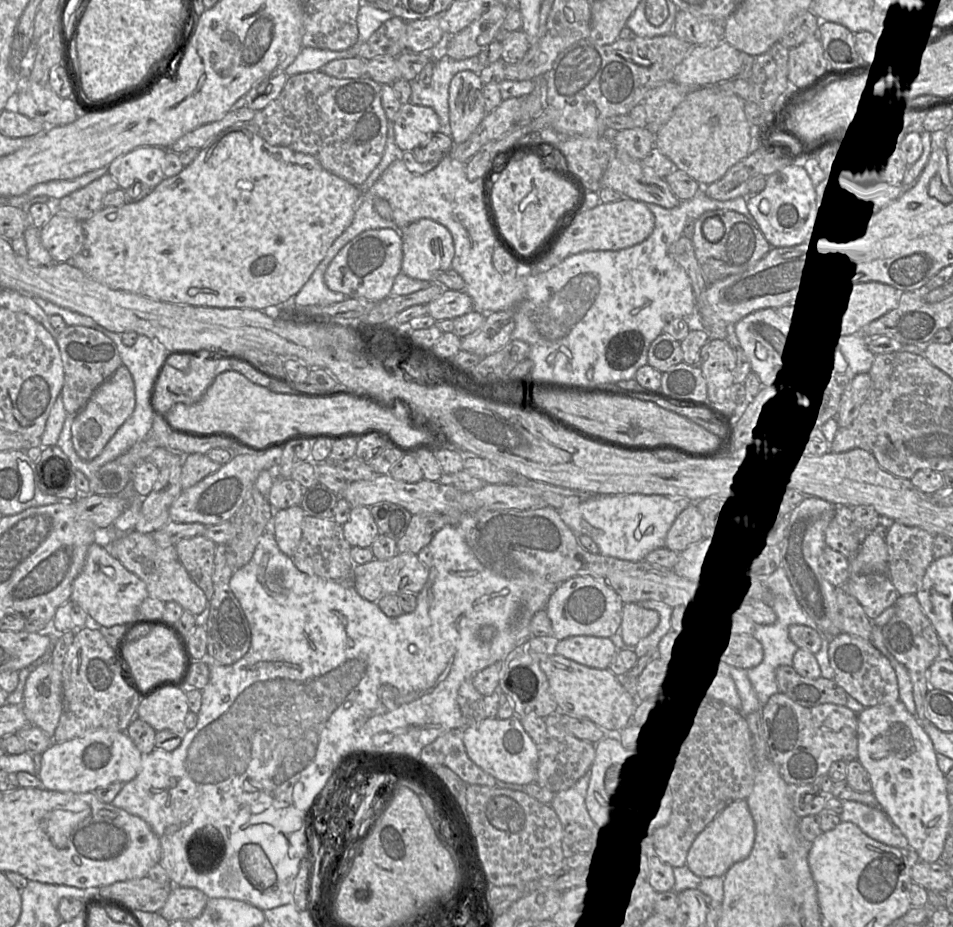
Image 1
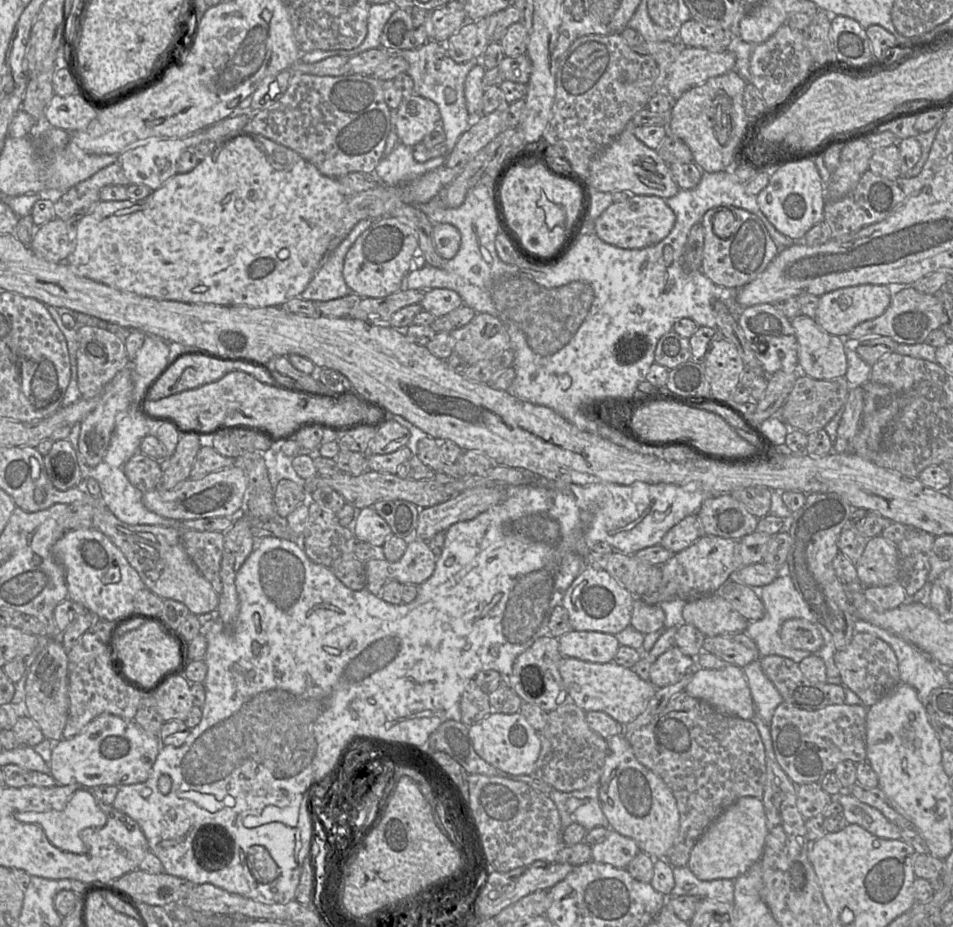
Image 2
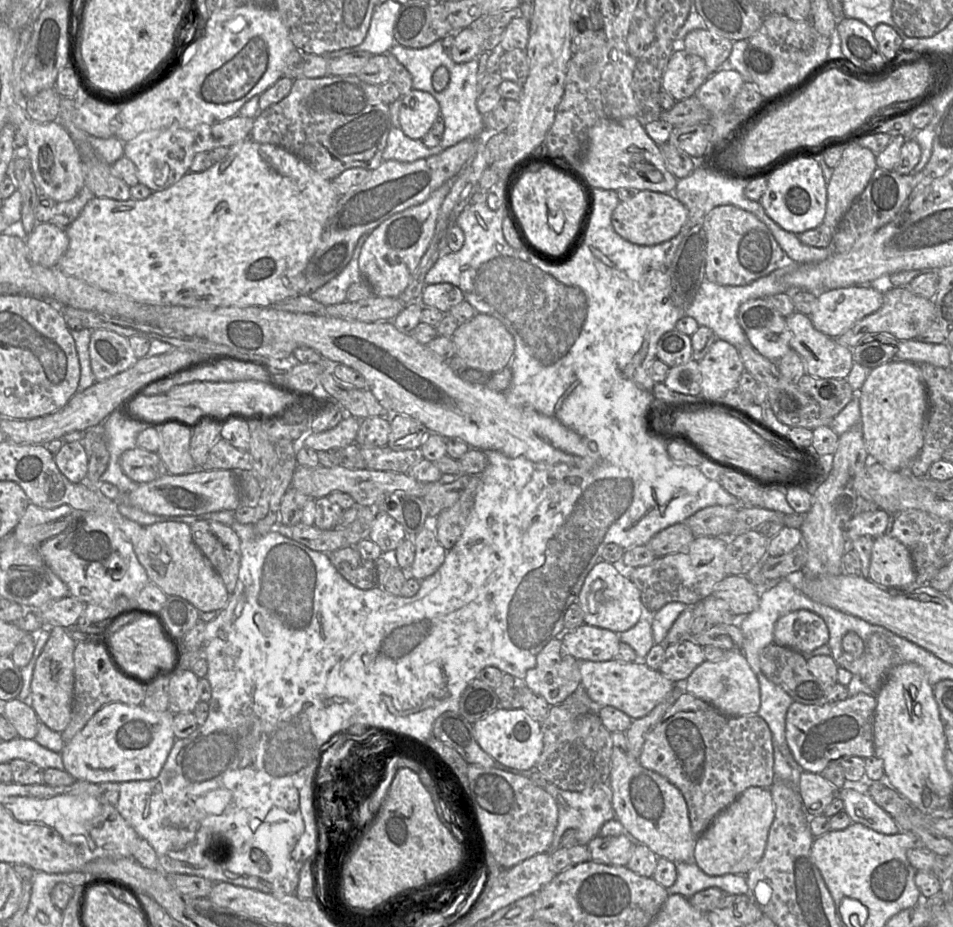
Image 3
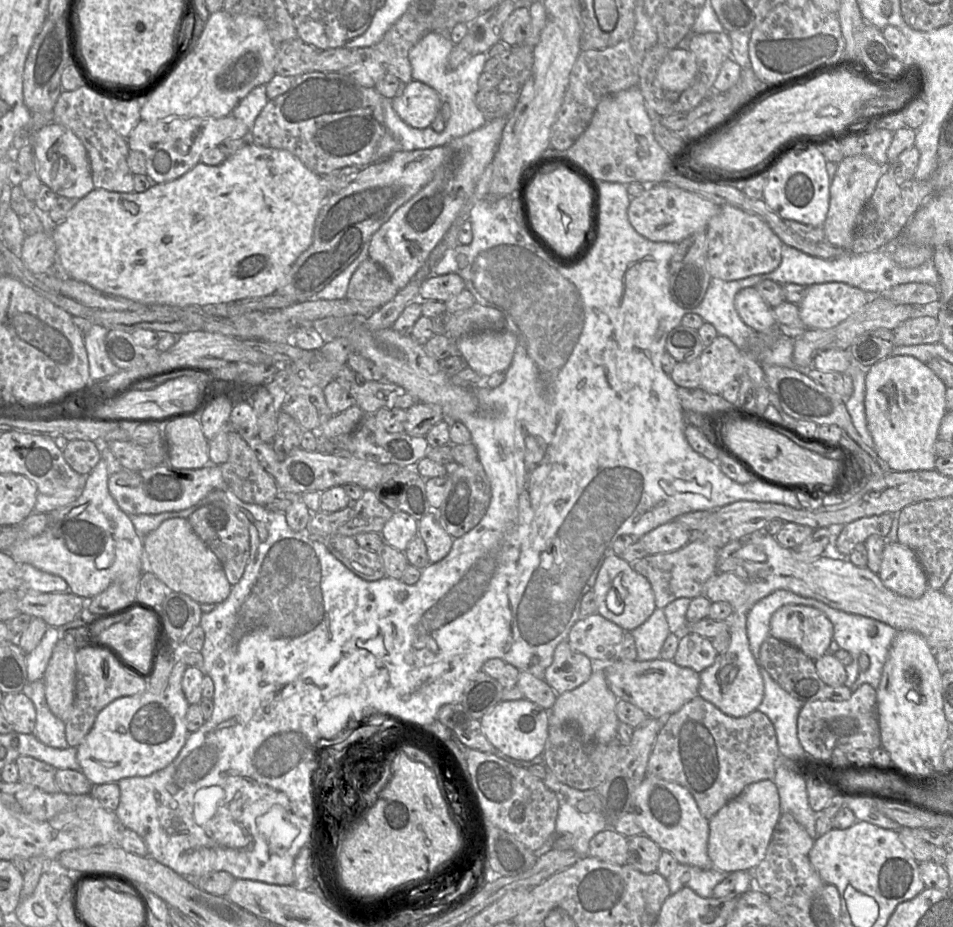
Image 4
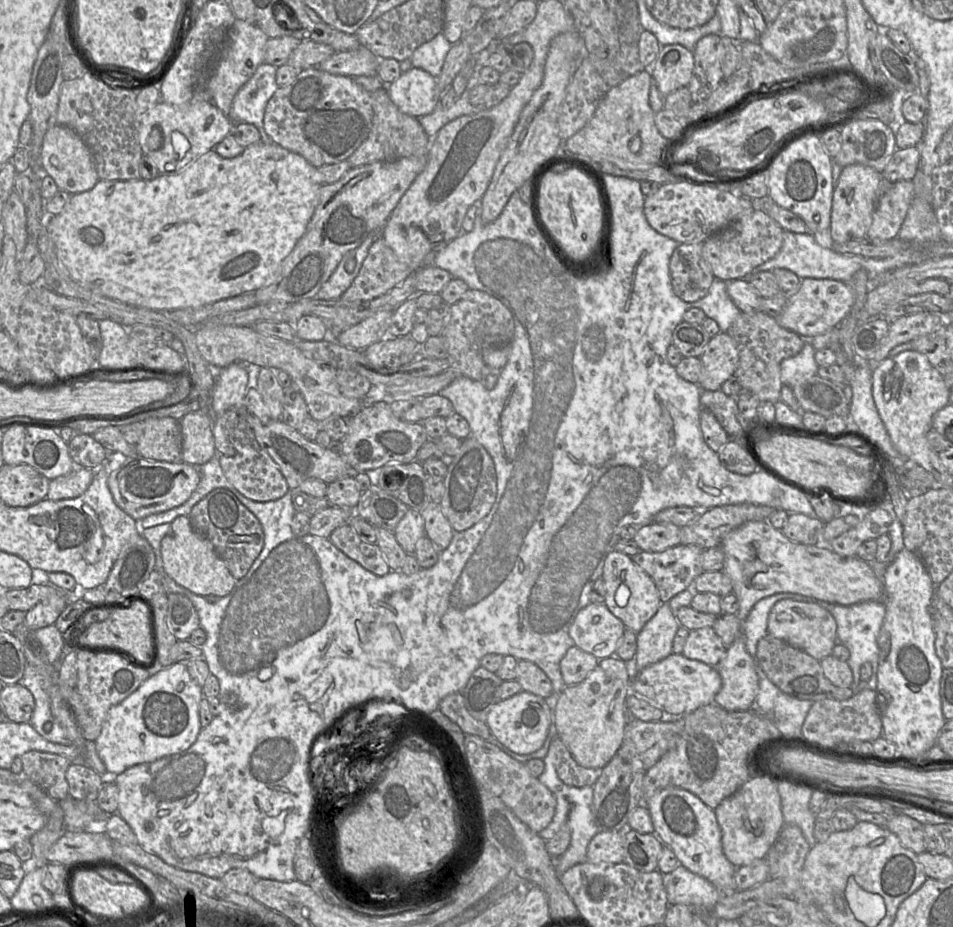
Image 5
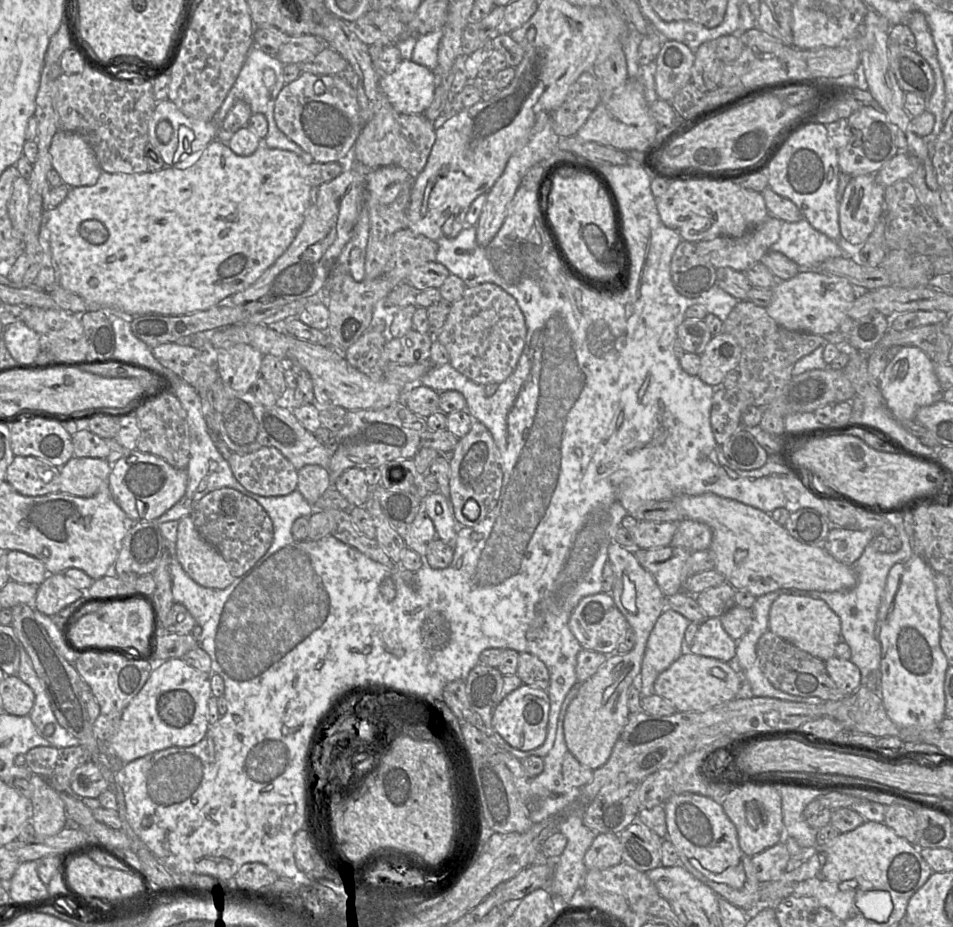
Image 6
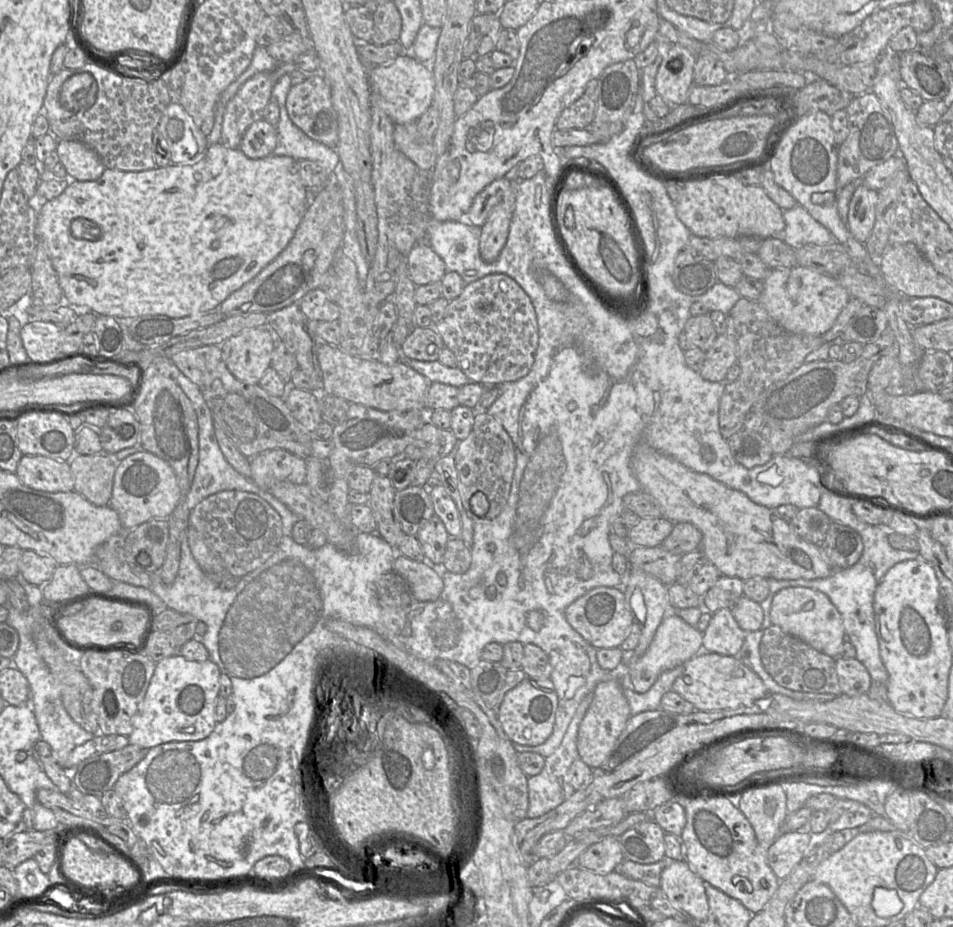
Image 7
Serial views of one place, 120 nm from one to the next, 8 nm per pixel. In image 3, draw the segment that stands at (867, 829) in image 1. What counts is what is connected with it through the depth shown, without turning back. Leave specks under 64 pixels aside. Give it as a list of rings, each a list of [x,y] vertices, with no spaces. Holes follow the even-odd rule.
[[[842,788],[838,797],[843,801],[843,810],[852,822],[886,835],[900,832],[900,827],[893,818],[877,805],[867,793],[860,793],[855,789]]]

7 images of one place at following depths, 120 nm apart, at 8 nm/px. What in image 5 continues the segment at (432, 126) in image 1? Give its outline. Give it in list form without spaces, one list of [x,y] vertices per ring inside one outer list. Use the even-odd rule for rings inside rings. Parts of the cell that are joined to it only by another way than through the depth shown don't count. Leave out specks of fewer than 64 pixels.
[[[411,67],[386,87],[396,107],[414,118],[429,115],[438,106],[436,78],[423,69]]]

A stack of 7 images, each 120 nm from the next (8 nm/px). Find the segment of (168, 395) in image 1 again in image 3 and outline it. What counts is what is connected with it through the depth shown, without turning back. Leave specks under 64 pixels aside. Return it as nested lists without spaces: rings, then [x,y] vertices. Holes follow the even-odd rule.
[[[223,360],[212,366],[198,368],[179,374],[173,378],[165,379],[150,386],[145,390],[145,393],[151,395],[161,394],[165,393],[175,385],[193,381],[225,382],[241,380],[271,382],[270,376],[259,366],[231,360]]]

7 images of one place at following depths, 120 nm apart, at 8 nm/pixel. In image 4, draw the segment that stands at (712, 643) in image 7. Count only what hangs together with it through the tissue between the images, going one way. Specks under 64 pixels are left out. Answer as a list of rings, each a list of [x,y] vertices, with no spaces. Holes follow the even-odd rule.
[[[685,631],[681,633],[673,662],[700,673],[715,662],[717,655],[710,639]]]

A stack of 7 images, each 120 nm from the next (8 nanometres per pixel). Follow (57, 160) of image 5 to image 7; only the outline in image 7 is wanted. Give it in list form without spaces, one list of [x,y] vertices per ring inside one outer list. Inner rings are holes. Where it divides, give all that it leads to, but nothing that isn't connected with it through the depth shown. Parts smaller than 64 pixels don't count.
[[[58,140],[56,153],[67,173],[77,181],[93,181],[106,169],[99,156],[79,140]]]

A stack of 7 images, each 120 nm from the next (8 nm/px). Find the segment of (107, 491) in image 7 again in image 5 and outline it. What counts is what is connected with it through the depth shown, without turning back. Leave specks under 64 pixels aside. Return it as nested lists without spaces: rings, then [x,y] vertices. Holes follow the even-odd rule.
[[[74,466],[66,475],[50,480],[46,499],[58,501],[82,495],[93,479],[94,470]]]

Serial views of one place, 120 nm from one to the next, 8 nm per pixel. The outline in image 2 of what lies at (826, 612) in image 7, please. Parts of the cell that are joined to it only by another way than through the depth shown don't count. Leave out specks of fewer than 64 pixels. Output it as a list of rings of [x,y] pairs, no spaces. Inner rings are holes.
[[[803,618],[785,620],[779,630],[782,642],[790,648],[817,653],[823,637],[817,627]]]

